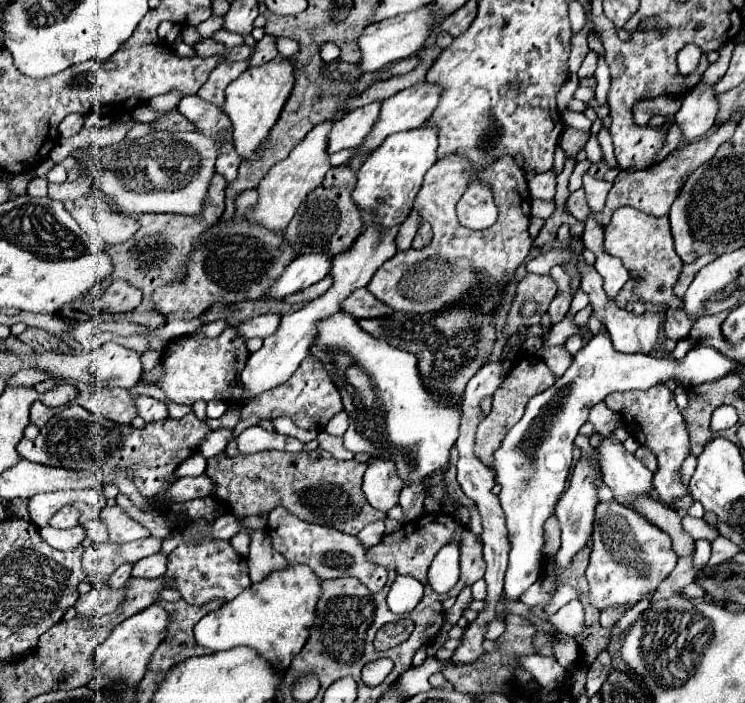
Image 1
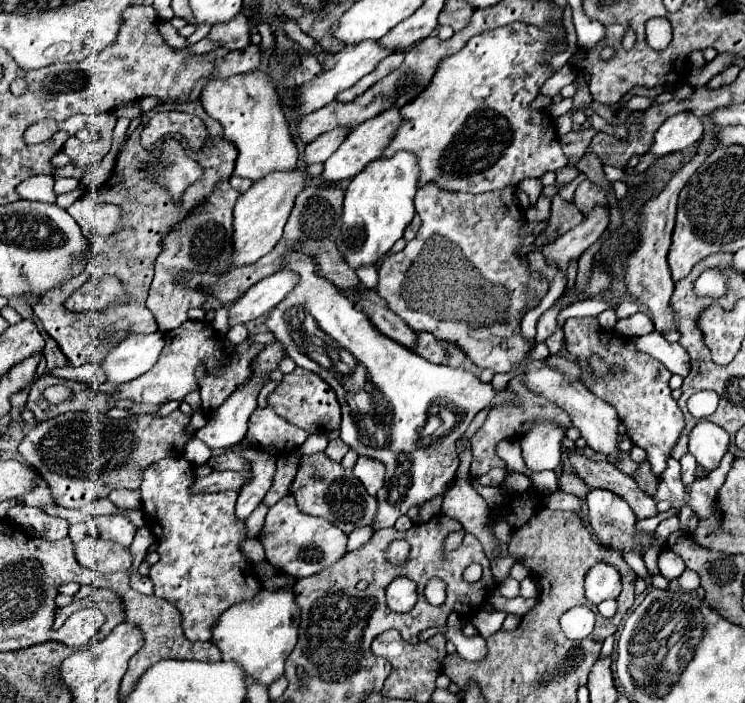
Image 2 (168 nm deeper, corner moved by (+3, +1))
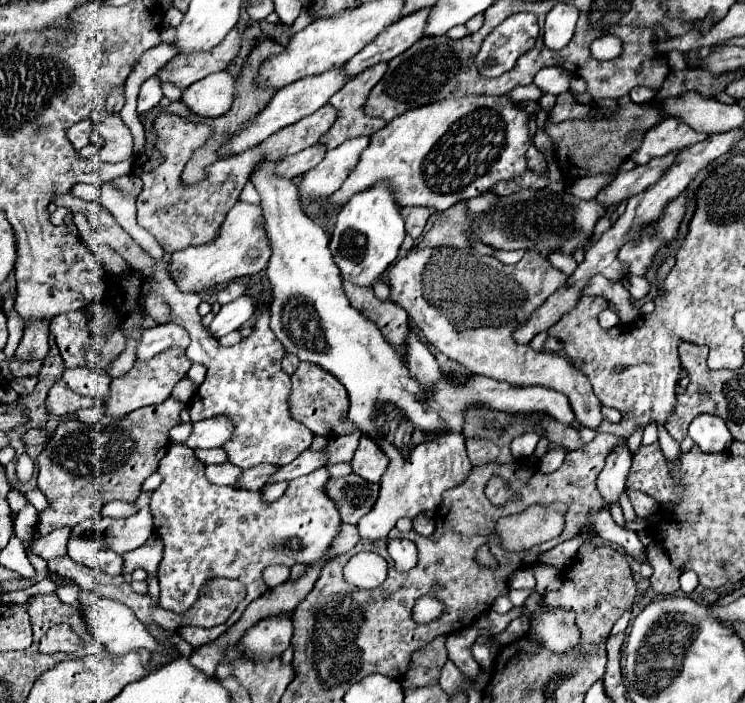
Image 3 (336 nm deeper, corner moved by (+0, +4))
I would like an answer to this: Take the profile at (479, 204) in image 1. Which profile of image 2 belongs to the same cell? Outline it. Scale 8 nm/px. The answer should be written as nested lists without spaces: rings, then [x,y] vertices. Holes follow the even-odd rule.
[[[524,22],[474,35],[458,53],[442,57],[430,85],[414,101],[402,107],[404,125],[386,147],[384,157],[394,155],[398,149],[414,151],[420,165],[420,185],[436,181],[442,189],[466,193],[484,193],[502,189],[504,185],[518,185],[526,177],[542,177],[548,171],[566,167],[566,155],[554,131],[554,117],[544,109],[532,109],[532,101],[540,95],[540,87],[554,75],[550,61],[564,51],[562,37],[564,31],[556,23],[548,29],[536,29]]]

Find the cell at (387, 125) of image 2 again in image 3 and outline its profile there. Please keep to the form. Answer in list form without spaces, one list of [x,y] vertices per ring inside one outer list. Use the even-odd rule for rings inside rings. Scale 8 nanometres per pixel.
[[[361,136],[361,138],[351,138],[341,146],[329,150],[315,168],[303,174],[299,182],[301,200],[307,200],[307,202],[325,200],[335,190],[339,190],[339,186],[357,166],[359,156],[367,148],[367,144],[369,144],[369,138]]]

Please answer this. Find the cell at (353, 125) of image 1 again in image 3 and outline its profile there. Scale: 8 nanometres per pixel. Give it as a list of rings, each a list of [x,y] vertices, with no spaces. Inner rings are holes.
[[[315,144],[311,148],[305,148],[293,156],[285,156],[283,160],[277,162],[275,174],[283,176],[283,178],[295,178],[305,174],[307,170],[315,168],[325,156],[325,148],[321,144]]]

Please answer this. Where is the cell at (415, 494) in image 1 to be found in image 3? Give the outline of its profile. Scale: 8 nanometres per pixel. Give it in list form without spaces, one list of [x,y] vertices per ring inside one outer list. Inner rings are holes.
[[[418,515],[413,519],[413,529],[422,536],[430,536],[435,530],[433,519]]]

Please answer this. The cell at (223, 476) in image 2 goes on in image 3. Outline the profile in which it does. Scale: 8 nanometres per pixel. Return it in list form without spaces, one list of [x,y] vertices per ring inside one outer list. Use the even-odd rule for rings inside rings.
[[[259,464],[255,468],[249,468],[249,470],[245,470],[241,474],[237,488],[261,490],[269,482],[271,474],[275,474],[275,470],[279,470],[279,466],[275,466],[275,464]]]

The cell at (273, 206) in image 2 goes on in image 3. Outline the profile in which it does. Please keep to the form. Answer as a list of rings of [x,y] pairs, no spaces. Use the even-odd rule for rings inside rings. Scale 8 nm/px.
[[[237,202],[223,226],[219,228],[219,234],[203,244],[203,246],[189,246],[179,250],[177,254],[169,256],[169,270],[173,282],[179,286],[181,292],[193,292],[201,294],[207,292],[213,286],[223,286],[229,284],[231,280],[243,278],[243,276],[253,276],[265,270],[269,258],[271,258],[271,248],[267,244],[267,238],[263,234],[263,212],[261,206],[253,206],[247,202]]]

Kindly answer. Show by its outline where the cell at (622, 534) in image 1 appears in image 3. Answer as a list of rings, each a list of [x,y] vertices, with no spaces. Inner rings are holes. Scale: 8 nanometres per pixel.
[[[623,442],[623,446],[617,446],[615,452],[611,452],[611,456],[607,456],[605,468],[601,470],[599,478],[597,478],[597,490],[601,492],[605,504],[613,504],[619,500],[619,494],[625,490],[625,480],[627,480],[627,472],[631,468],[631,452],[627,448],[627,444]]]

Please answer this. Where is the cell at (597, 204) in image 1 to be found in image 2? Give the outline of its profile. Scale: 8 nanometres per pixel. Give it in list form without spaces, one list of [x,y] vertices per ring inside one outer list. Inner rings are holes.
[[[676,113],[668,117],[668,121],[664,121],[660,129],[656,131],[652,149],[642,157],[642,161],[636,167],[625,169],[625,173],[627,175],[641,174],[658,157],[688,149],[690,145],[700,141],[702,131],[704,131],[702,121],[694,113]]]

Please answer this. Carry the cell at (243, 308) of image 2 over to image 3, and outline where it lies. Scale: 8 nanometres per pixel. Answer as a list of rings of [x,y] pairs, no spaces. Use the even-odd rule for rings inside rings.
[[[241,296],[233,302],[221,306],[221,310],[215,314],[213,322],[207,328],[209,336],[221,338],[221,336],[241,328],[243,322],[247,322],[255,314],[255,310],[257,310],[257,306],[255,306],[251,296]]]

